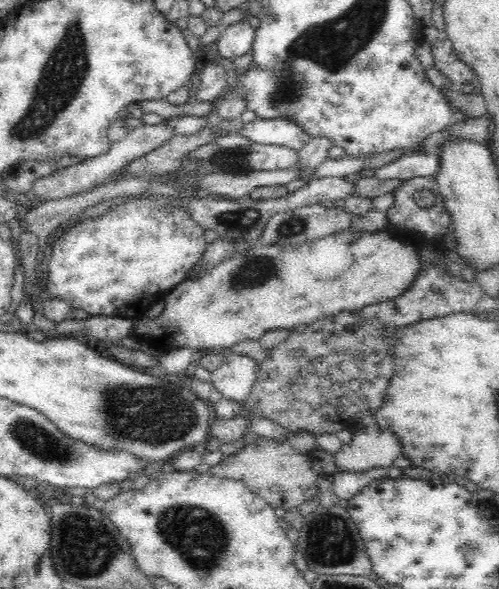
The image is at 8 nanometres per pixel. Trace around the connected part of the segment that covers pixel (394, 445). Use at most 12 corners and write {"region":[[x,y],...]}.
{"region":[[370,425],[334,455],[341,471],[389,468],[401,457],[391,431]]}

